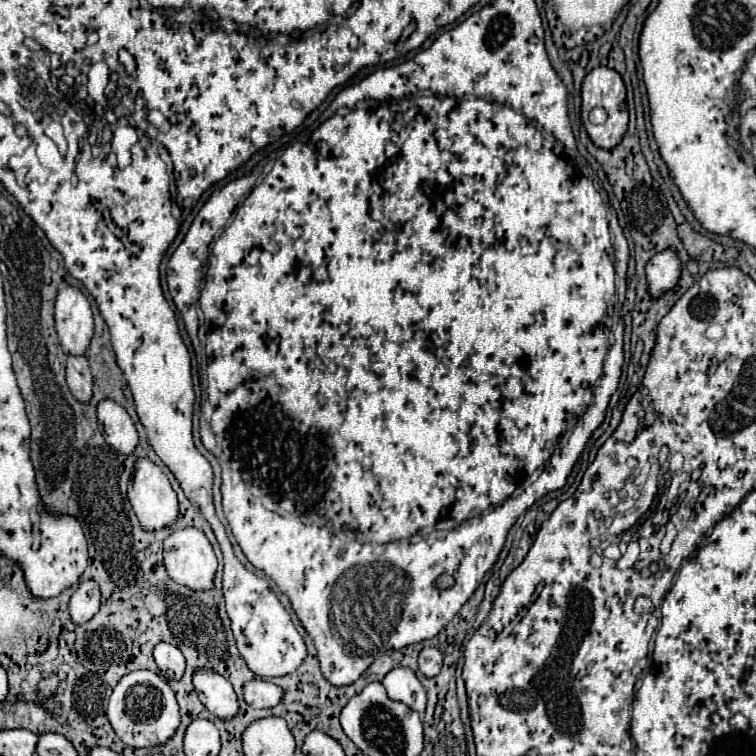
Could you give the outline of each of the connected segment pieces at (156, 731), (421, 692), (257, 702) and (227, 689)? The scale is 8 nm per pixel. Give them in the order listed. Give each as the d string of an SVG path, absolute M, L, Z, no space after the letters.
M140 669L124 675L114 687L108 703L108 719L116 735L130 747L156 747L166 743L180 725L174 691L156 671Z
M394 667L392 671L388 671L382 679L382 685L392 699L408 705L410 709L418 713L426 709L426 689L416 677L416 673L408 667Z
M252 679L242 689L244 701L254 709L266 709L278 705L282 699L282 689L270 681L264 679Z
M194 669L194 689L204 707L216 717L234 717L238 711L236 693L226 677L206 669Z

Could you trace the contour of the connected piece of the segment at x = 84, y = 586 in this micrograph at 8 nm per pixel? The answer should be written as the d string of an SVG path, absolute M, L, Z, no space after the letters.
M84 581L78 585L70 599L70 617L74 623L90 621L100 609L100 589L96 581Z

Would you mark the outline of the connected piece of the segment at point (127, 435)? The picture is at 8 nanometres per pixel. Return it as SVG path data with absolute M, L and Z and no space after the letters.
M98 401L98 425L106 443L120 453L132 453L138 445L136 427L122 405L116 401Z

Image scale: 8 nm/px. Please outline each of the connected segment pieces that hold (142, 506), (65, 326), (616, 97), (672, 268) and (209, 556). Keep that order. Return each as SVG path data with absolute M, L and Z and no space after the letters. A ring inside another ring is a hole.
M140 457L134 463L128 501L144 529L162 529L174 523L178 515L176 493L168 477L148 457Z
M62 285L56 297L56 333L64 353L84 355L90 345L94 323L88 299L78 287Z
M600 65L584 77L584 81L582 81L582 123L584 123L584 127L586 127L590 139L594 141L596 147L612 149L614 145L620 143L622 135L628 129L628 107L626 107L626 85L622 81L622 75L616 69ZM594 107L604 107L606 109L606 113L608 113L606 123L594 125L594 123L588 121L588 113Z
M664 249L656 253L646 265L646 279L648 279L648 293L652 299L658 299L666 291L674 289L680 281L682 265L678 261L678 253L674 249Z
M184 527L184 529L178 529L164 539L164 565L166 565L168 575L176 583L186 585L186 587L196 589L196 591L204 591L204 589L210 589L214 585L212 579L214 579L218 561L216 561L214 549L212 549L210 541L206 539L204 531L200 531L196 527Z

